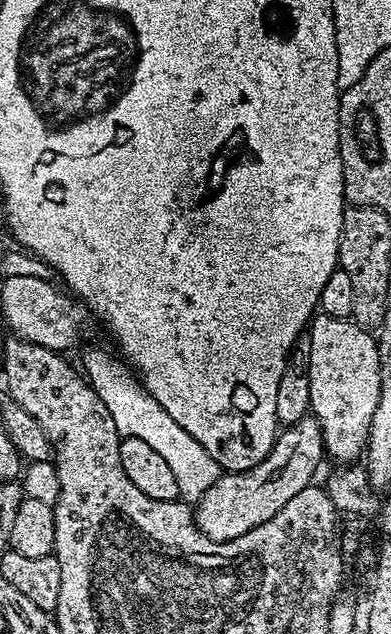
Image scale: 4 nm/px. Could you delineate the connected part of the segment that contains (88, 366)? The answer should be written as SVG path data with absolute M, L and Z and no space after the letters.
M91 346L84 350L79 366L95 394L99 395L107 407L118 434L123 438L140 438L157 451L170 467L178 483L180 497L187 502L200 500L221 475L218 464L197 439L192 438L183 426L179 426L155 398L151 398L132 373L127 374L128 365L120 357L113 356L101 348Z

